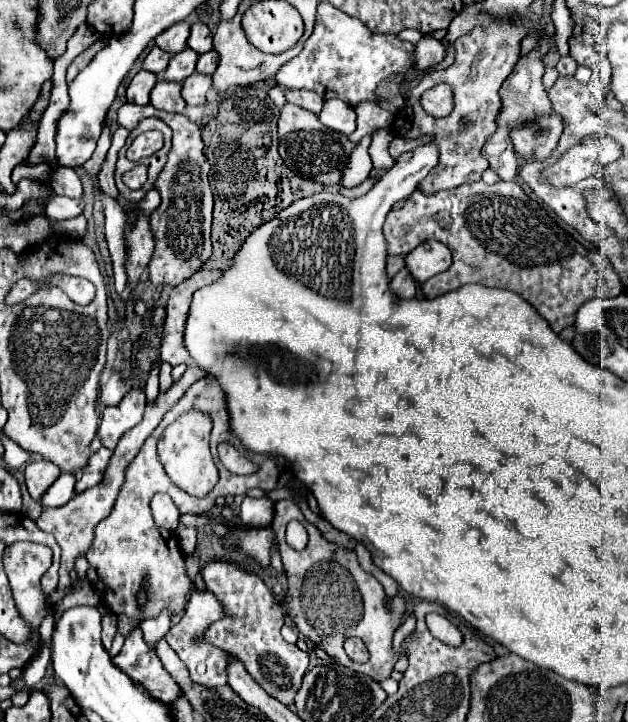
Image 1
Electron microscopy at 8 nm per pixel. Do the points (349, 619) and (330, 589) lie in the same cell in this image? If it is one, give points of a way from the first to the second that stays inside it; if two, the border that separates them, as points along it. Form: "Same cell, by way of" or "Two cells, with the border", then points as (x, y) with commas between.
Same cell, by way of (335, 606)

